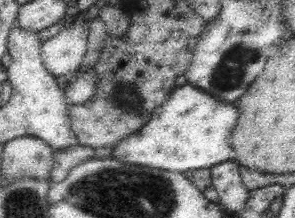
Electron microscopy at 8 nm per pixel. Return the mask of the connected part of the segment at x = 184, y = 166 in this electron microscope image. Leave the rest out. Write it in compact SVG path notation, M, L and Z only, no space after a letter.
M185 84L176 87L165 103L153 110L149 121L133 135L125 137L117 145L113 145L111 159L117 159L122 163L141 165L146 168L163 169L171 172L184 172L189 169L210 169L215 165L231 159L233 161L233 147L229 145L229 135L233 131L233 125L237 123L239 111L235 105L227 105L223 101L213 99L211 95L203 92L193 84Z

